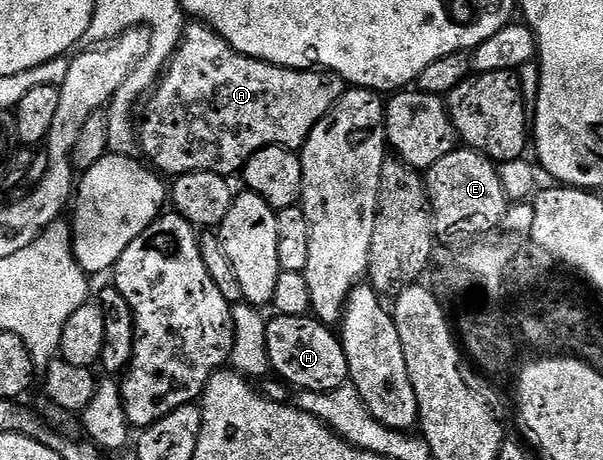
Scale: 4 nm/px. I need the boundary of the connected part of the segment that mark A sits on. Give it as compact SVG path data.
M189 22L181 35L177 53L169 59L169 67L161 73L157 87L144 105L145 113L144 108L140 113L139 148L145 151L144 159L166 177L214 172L229 178L232 172L240 173L259 150L276 147L300 149L311 130L315 130L317 123L335 107L345 91L347 81L338 72L281 68L266 60L244 56L208 24Z

